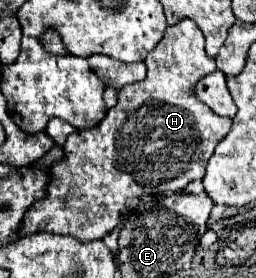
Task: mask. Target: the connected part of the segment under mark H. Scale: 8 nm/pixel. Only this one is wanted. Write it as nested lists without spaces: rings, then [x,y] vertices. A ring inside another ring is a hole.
[[[180,19],[176,25],[166,29],[162,41],[146,55],[144,65],[148,69],[146,77],[120,89],[118,103],[108,109],[104,121],[98,127],[76,131],[68,137],[64,143],[68,159],[64,159],[64,163],[56,163],[56,167],[50,171],[54,179],[48,185],[48,195],[38,199],[24,213],[22,225],[18,229],[20,237],[48,231],[74,237],[82,243],[100,239],[116,227],[128,197],[142,197],[144,193],[158,191],[182,191],[190,181],[204,177],[206,163],[212,157],[216,143],[232,129],[232,119],[216,115],[190,91],[198,79],[216,71],[216,61],[204,51],[202,31],[196,27],[196,23],[192,23],[192,19]]]

